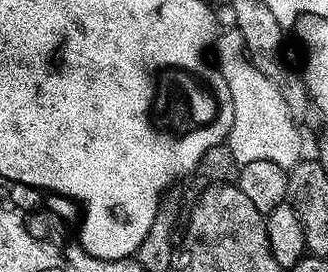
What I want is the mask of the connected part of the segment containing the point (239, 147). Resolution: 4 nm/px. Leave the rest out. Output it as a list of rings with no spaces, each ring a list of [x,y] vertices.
[[[237,27],[229,28],[223,28],[216,38],[216,53],[218,49],[216,69],[224,75],[228,91],[232,91],[234,118],[228,138],[230,156],[239,166],[268,159],[276,163],[276,167],[288,171],[304,157],[302,137],[294,126],[295,118],[284,103],[274,81],[264,76],[250,61],[244,35],[240,35]]]

